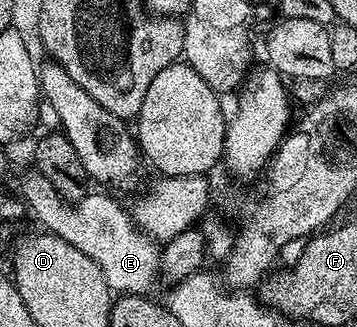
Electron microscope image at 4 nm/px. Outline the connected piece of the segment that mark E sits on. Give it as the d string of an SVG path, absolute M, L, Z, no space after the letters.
M35 168L21 178L20 197L28 206L31 218L38 222L42 231L58 234L67 244L71 244L89 256L99 266L109 289L122 294L148 295L153 281L158 281L161 268L161 246L150 238L136 222L128 209L125 210L113 198L105 194L90 192L78 202L68 202L51 185L51 180Z

